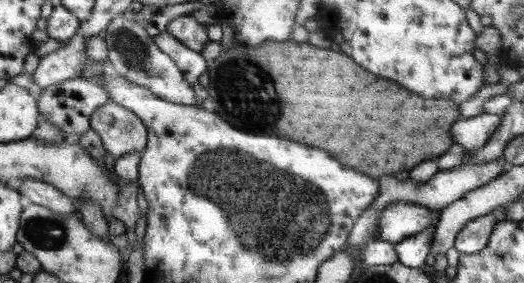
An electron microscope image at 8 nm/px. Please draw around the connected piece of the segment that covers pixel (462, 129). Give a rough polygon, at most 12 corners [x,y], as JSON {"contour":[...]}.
{"contour":[[480,114],[452,125],[464,156],[488,143],[502,116]]}

